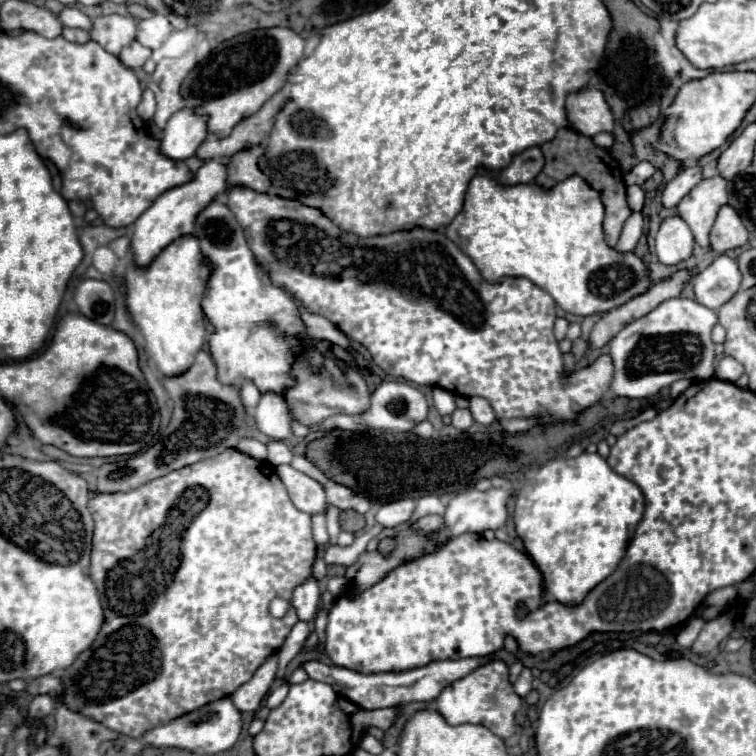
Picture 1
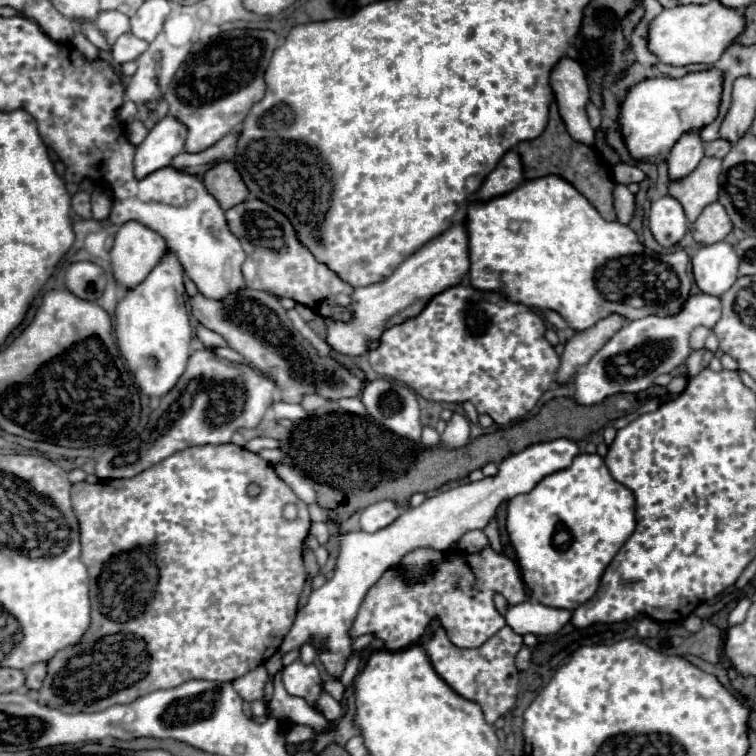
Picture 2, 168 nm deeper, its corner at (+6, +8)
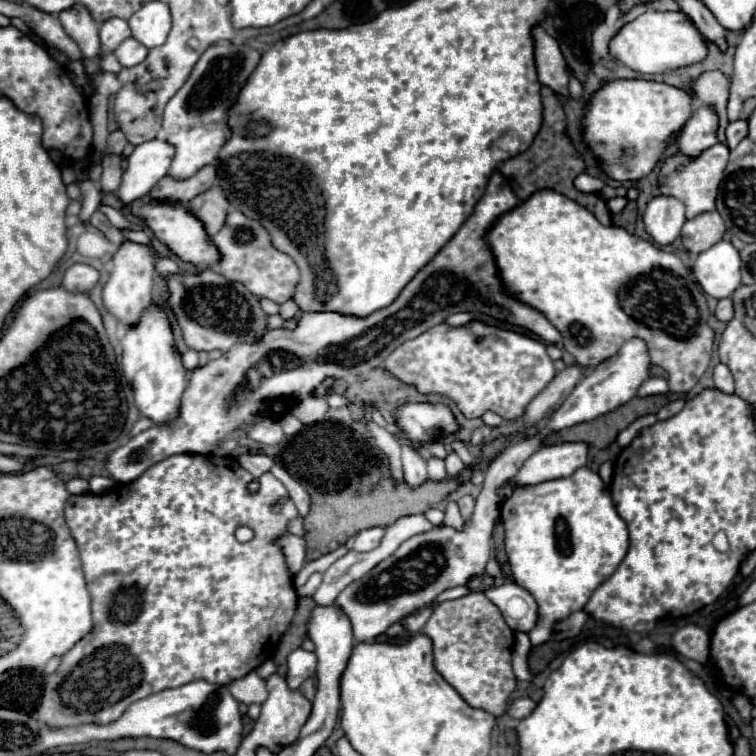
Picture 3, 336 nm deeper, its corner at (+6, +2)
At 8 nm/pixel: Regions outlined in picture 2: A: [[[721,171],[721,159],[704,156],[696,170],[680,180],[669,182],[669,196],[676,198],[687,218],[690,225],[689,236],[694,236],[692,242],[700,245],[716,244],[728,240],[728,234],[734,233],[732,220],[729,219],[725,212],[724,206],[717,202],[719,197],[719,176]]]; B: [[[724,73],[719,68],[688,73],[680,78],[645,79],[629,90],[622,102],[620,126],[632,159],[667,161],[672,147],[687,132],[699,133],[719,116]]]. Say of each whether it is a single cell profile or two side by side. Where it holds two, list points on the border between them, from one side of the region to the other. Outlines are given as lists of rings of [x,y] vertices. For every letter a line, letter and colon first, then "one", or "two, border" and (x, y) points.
A: two, border (716, 202), (710, 203), (690, 225)
B: one

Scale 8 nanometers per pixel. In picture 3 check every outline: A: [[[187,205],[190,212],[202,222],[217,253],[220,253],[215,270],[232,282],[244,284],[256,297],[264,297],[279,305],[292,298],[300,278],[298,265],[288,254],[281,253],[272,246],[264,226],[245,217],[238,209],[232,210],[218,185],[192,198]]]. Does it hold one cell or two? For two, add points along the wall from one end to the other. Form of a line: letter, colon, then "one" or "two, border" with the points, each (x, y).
A: two, border (231, 209), (224, 218), (223, 225), (211, 239)

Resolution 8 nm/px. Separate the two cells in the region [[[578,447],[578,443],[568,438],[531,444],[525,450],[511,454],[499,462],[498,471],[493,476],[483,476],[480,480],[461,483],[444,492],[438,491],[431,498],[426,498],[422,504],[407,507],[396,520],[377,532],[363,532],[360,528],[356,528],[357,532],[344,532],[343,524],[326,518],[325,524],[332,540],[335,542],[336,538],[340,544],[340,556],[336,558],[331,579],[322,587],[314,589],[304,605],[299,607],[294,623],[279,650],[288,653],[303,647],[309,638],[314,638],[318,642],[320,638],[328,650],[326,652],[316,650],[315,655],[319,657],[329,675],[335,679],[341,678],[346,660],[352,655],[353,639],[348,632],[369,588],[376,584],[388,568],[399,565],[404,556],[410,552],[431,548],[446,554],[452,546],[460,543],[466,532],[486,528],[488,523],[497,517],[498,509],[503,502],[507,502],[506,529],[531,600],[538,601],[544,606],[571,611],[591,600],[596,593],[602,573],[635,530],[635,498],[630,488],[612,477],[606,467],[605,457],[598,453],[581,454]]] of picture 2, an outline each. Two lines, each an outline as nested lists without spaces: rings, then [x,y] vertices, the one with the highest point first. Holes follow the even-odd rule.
[[[568,438],[531,444],[525,450],[511,454],[499,462],[498,471],[493,476],[483,476],[480,480],[461,483],[444,492],[438,491],[431,498],[426,498],[422,504],[407,507],[396,520],[377,532],[363,532],[360,528],[356,528],[357,532],[344,532],[343,524],[326,518],[325,524],[332,540],[335,542],[336,538],[340,544],[340,556],[336,558],[331,579],[322,587],[314,589],[304,605],[299,607],[294,623],[279,650],[288,653],[303,647],[309,638],[318,642],[320,638],[328,650],[316,650],[315,655],[319,657],[329,675],[335,679],[341,678],[346,660],[352,655],[353,639],[348,634],[349,629],[369,588],[376,584],[388,568],[399,565],[404,556],[422,548],[431,548],[446,554],[452,546],[460,543],[466,532],[486,528],[488,523],[497,517],[501,503],[514,496],[527,494],[545,476],[568,468],[572,460],[580,454],[578,447],[578,443]]]
[[[580,453],[568,468],[545,476],[532,491],[507,501],[505,525],[531,600],[573,611],[591,600],[602,573],[632,536],[636,527],[634,493],[612,477],[605,457],[598,453]]]

